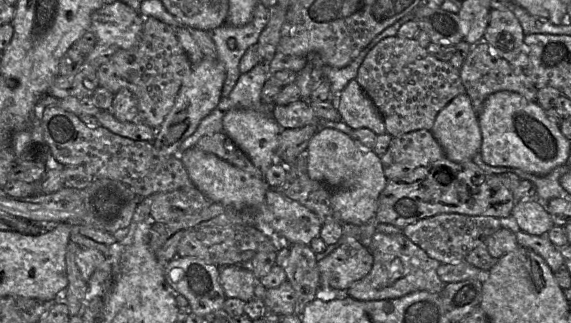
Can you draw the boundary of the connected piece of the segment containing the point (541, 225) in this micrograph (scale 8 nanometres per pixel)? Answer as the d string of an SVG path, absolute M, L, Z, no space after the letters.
M536 200L516 202L511 216L520 231L531 235L546 235L554 227L549 213Z

